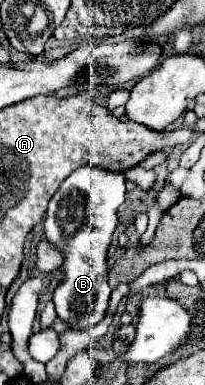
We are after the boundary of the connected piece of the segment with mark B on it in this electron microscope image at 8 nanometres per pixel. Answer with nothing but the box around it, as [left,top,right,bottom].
[45,165,125,331]

